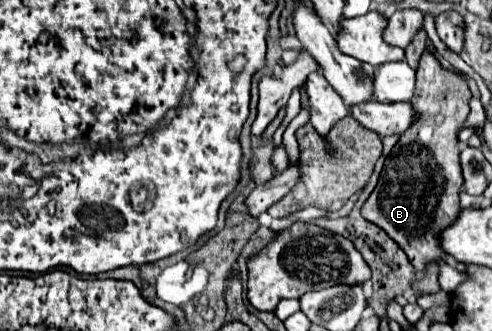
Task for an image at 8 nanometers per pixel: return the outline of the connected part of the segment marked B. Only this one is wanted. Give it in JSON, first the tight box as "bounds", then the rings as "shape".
{"bounds":[362,49,470,271],"shape":[[[424,49],[418,69],[418,93],[414,93],[414,109],[424,117],[418,125],[406,129],[392,153],[384,161],[378,185],[362,205],[362,217],[384,229],[408,255],[416,271],[424,271],[428,265],[438,263],[444,255],[440,245],[440,233],[448,229],[460,215],[460,141],[458,133],[470,113],[470,87],[462,73],[448,71],[440,65],[436,55]]]}

